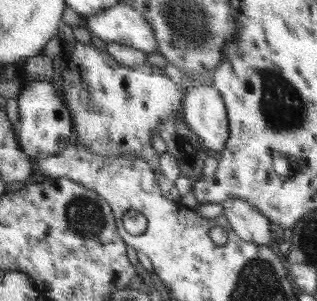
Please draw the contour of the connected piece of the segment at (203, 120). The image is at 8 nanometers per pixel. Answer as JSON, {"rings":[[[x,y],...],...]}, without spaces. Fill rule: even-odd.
{"rings":[[[201,85],[188,88],[183,97],[182,118],[210,150],[222,151],[230,137],[227,105],[216,88]]]}

